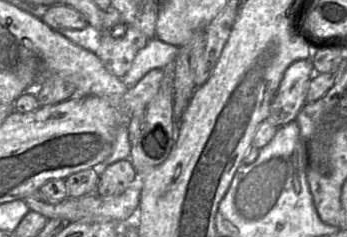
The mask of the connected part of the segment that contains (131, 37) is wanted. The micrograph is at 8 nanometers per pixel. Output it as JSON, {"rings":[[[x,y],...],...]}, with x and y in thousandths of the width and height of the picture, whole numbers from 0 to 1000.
{"rings":[[[360,101],[360,143],[326,156],[317,127],[291,139],[291,181],[271,224],[303,287],[343,333],[378,287],[395,224],[412,207],[429,165],[380,105]]]}

